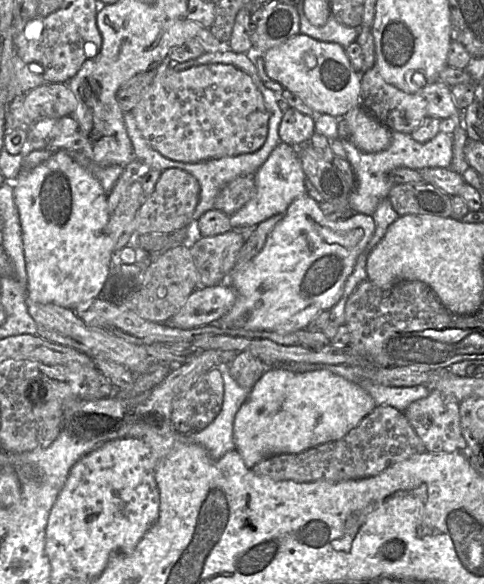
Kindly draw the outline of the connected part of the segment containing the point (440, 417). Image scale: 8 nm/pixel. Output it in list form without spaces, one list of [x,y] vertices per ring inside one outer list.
[[[432,390],[427,397],[413,402],[403,411],[405,417],[421,438],[426,452],[431,454],[463,453],[466,456],[467,443],[462,435],[460,402],[457,402],[454,397]]]

